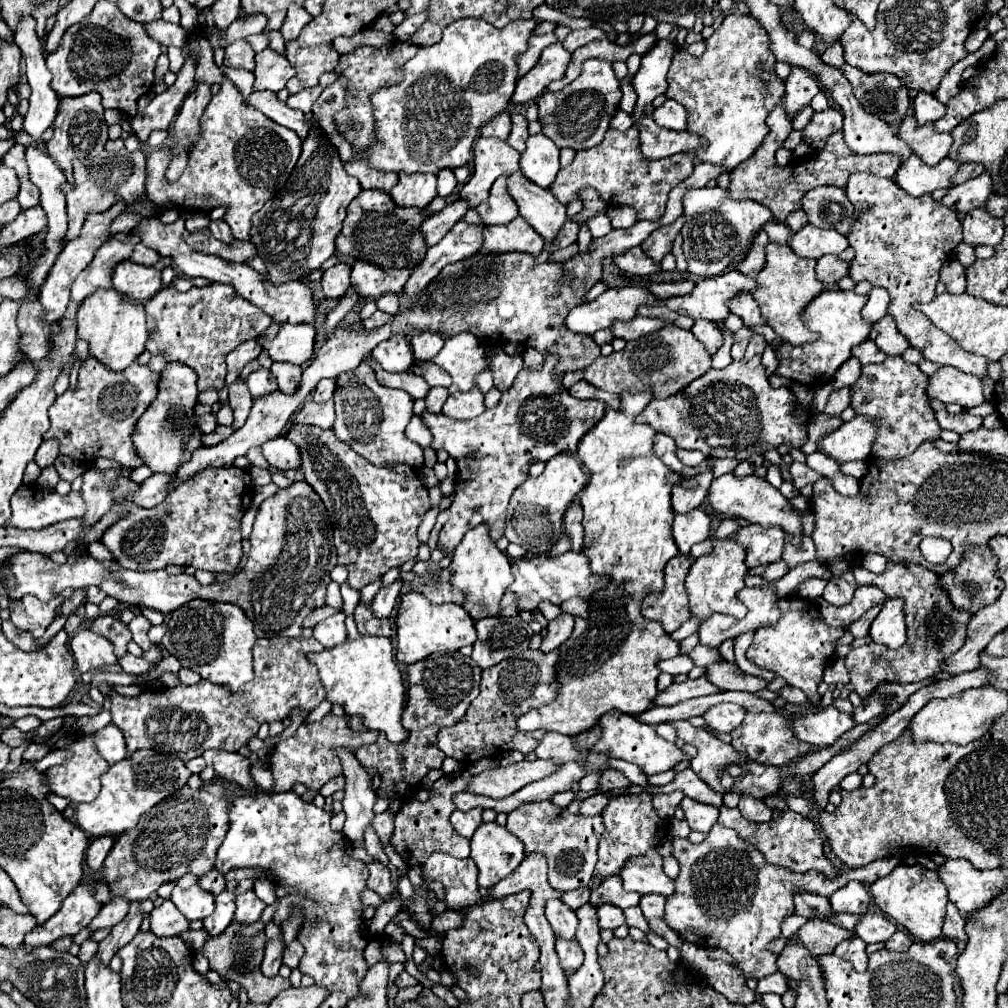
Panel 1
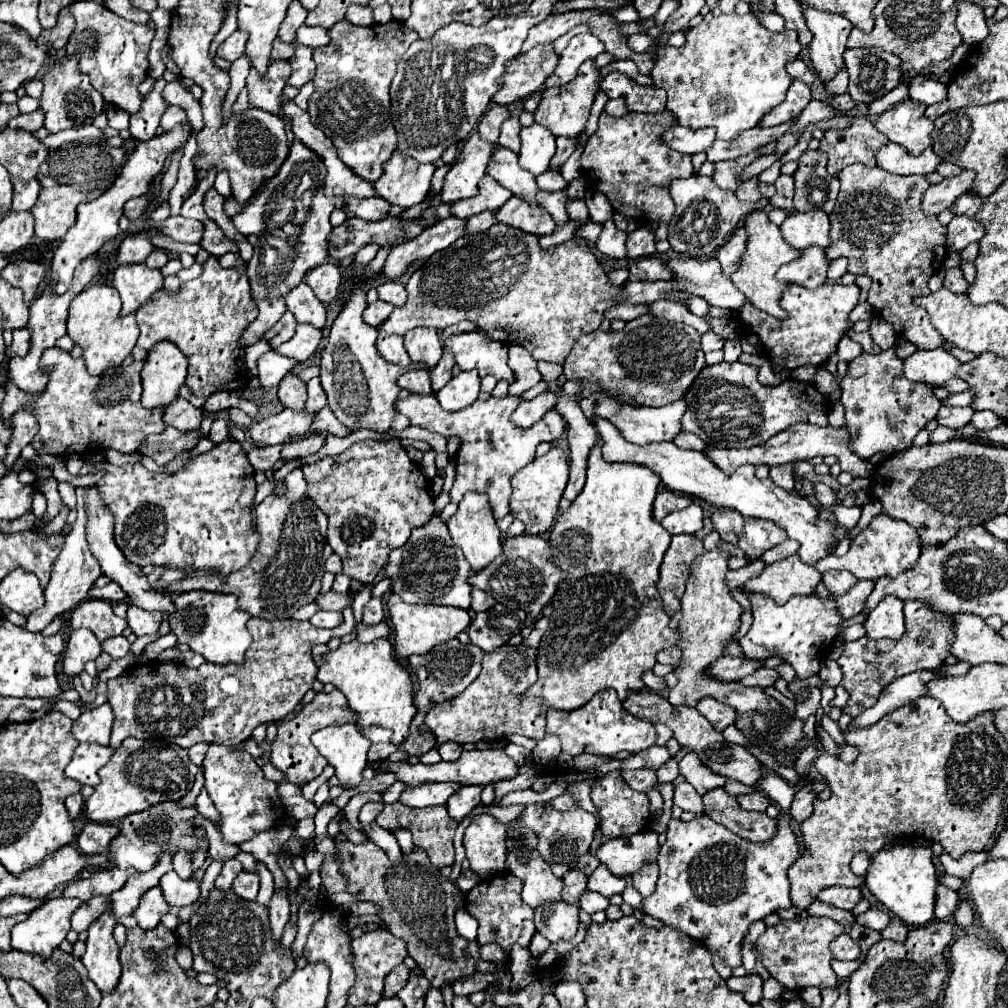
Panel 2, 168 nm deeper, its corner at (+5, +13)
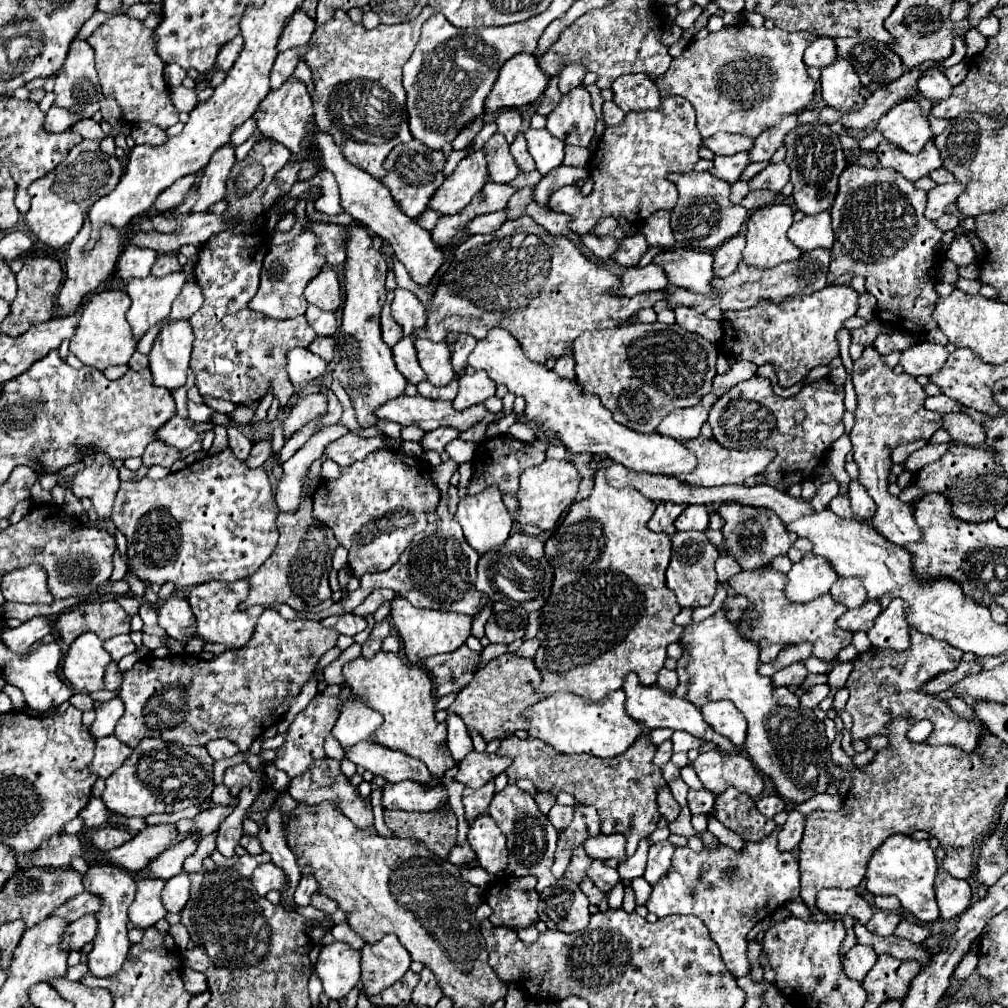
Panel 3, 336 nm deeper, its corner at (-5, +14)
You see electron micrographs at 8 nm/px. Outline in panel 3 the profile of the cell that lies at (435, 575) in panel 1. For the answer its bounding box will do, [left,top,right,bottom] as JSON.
[344,459,488,615]

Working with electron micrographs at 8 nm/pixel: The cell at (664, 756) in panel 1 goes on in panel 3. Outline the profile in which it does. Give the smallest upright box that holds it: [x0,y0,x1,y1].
[524,689,644,759]

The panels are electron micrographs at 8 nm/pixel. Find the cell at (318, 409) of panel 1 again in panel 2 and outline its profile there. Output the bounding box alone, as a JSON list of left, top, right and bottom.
[228,408,314,446]

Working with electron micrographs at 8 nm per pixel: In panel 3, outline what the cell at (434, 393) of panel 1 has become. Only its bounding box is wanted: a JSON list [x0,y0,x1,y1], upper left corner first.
[452,335,476,377]

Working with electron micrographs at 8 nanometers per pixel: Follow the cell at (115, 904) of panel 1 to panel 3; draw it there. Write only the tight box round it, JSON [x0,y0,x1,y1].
[64,913,98,949]

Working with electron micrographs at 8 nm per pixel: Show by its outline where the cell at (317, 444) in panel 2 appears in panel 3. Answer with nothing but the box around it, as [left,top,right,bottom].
[326,435,386,467]

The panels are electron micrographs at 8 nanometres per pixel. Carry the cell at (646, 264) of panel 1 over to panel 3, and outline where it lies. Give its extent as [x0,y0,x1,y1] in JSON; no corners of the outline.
[582,235,620,259]

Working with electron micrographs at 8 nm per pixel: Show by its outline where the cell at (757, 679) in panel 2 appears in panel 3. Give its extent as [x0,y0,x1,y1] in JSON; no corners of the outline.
[772,663,808,687]

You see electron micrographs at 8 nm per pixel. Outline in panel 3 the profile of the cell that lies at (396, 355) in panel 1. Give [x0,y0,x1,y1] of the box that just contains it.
[392,337,426,385]

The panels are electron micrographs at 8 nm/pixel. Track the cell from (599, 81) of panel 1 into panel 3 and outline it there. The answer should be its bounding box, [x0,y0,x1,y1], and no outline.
[546,85,596,147]

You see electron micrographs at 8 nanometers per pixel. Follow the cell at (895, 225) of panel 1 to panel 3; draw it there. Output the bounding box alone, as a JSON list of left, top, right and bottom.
[828,165,944,337]

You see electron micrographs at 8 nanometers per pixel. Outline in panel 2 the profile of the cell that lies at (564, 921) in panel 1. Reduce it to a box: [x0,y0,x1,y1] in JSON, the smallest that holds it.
[506,822,562,908]

